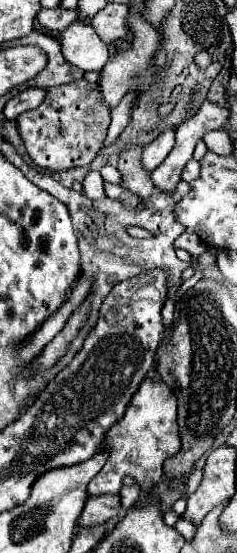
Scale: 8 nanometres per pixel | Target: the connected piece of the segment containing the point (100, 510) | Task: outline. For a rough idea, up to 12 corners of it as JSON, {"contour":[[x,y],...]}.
{"contour":[[119,495],[89,497],[79,525],[115,519]]}

